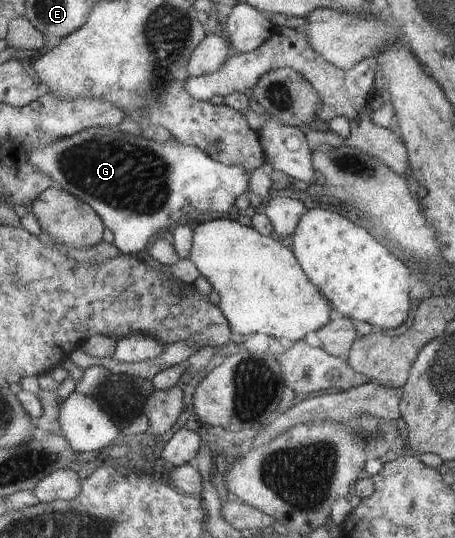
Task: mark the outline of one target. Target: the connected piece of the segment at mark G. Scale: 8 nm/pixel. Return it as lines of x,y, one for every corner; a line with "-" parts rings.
97,126
93,129
86,129
82,132
76,133
73,137
66,137
62,140
56,141
43,149
36,149
30,156
30,162
35,166
37,171
42,174
48,175
51,179
54,179
59,187
71,192
75,197
78,197
81,201
92,205
92,208
96,209
100,218
104,221
107,228
114,234
114,244
123,252
124,255
136,255
140,251
148,248
148,240
152,240
160,230
164,228
172,228
176,226
190,210
202,210
202,212
230,212
234,202
238,200
238,196
247,194
251,188
251,172
246,167
228,166
218,162
216,159
208,156
201,148
186,146
178,141
172,141
167,143
156,144
156,142
150,142
146,138
136,138
136,136
130,136
125,134
118,127
103,127

